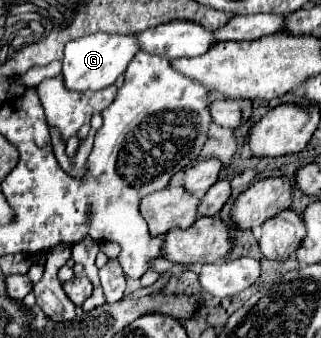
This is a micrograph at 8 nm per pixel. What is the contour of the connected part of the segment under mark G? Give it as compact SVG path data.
M94 33L86 35L82 39L70 41L64 49L64 67L62 75L66 81L66 87L72 91L98 91L108 85L112 85L128 67L128 63L134 59L134 55L140 51L138 35L112 35L112 33Z

